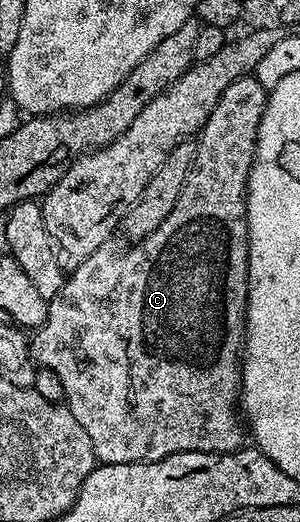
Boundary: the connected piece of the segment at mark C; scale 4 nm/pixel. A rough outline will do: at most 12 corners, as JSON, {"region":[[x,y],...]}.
{"region":[[241,77],[171,215],[48,298],[31,357],[102,465],[234,453]]}

